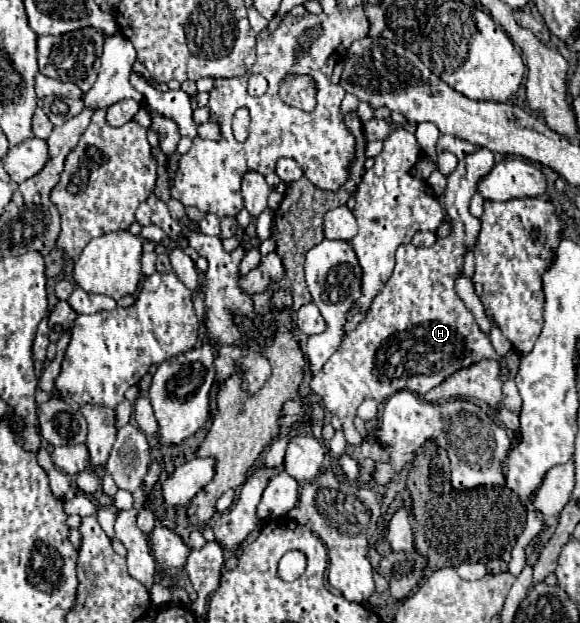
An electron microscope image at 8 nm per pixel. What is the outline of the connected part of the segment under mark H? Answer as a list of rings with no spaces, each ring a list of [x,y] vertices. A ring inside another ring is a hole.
[[[479,149],[477,153],[463,157],[459,161],[457,169],[447,177],[447,189],[443,193],[443,203],[451,219],[451,233],[445,239],[437,239],[435,245],[427,249],[417,249],[411,243],[401,245],[397,249],[397,263],[395,263],[393,275],[389,277],[385,287],[373,297],[373,303],[367,315],[353,331],[345,335],[345,341],[329,357],[323,369],[313,375],[311,391],[322,395],[323,405],[331,405],[331,413],[337,415],[340,421],[343,419],[343,433],[349,445],[363,443],[363,437],[353,427],[355,411],[363,403],[363,399],[373,397],[377,401],[383,401],[403,389],[417,395],[425,395],[429,389],[441,385],[459,369],[471,367],[479,363],[481,359],[493,359],[497,363],[503,361],[503,357],[493,349],[489,335],[479,329],[473,313],[465,307],[465,303],[455,293],[455,279],[459,273],[463,273],[465,253],[475,249],[477,237],[481,231],[481,221],[469,213],[469,201],[473,193],[477,191],[479,181],[493,169],[493,165],[495,165],[495,157],[489,149]]]

